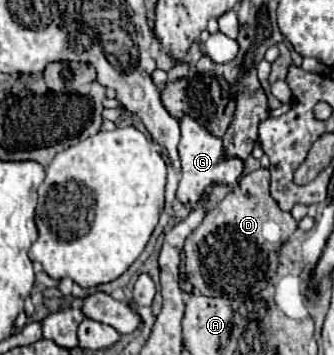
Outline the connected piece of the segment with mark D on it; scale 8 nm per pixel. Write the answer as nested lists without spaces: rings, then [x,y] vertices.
[[[266,168],[242,176],[236,188],[186,238],[186,274],[200,294],[246,298],[266,288],[274,278],[276,252],[294,234],[298,222],[290,212],[280,210],[278,202],[268,194],[268,184],[270,172]]]

